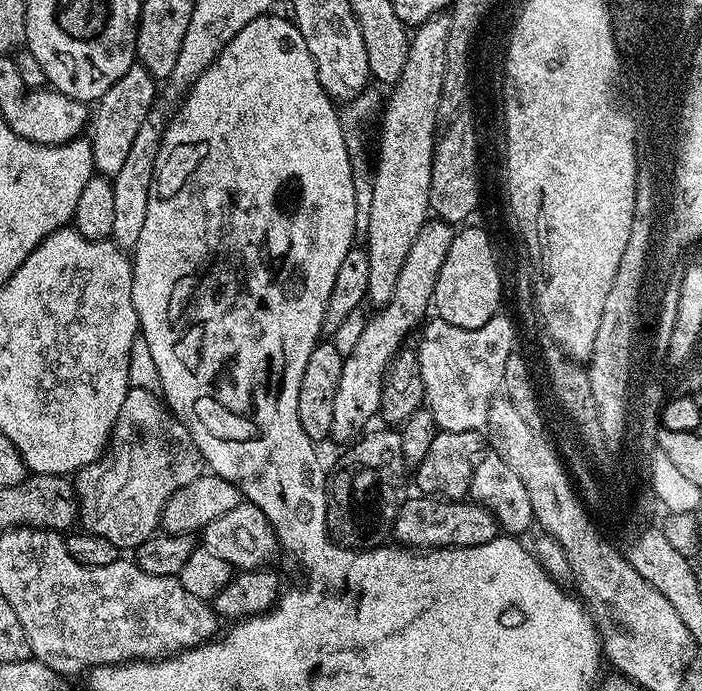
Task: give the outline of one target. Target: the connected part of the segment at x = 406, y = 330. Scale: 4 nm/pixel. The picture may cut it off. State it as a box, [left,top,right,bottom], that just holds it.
[331,218,453,441]

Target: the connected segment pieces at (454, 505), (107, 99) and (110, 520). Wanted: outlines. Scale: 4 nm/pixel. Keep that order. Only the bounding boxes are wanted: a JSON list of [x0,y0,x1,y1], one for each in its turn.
[[394,495,501,550],[90,62,157,178],[75,387,206,550]]

